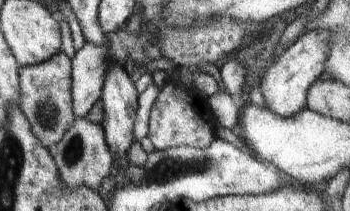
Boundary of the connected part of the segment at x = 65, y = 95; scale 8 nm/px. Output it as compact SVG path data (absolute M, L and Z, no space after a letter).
M59 50L47 61L20 67L19 75L20 98L18 107L26 117L34 135L40 139L42 145L49 149L63 139L66 131L76 119L73 115L71 97L71 59Z

